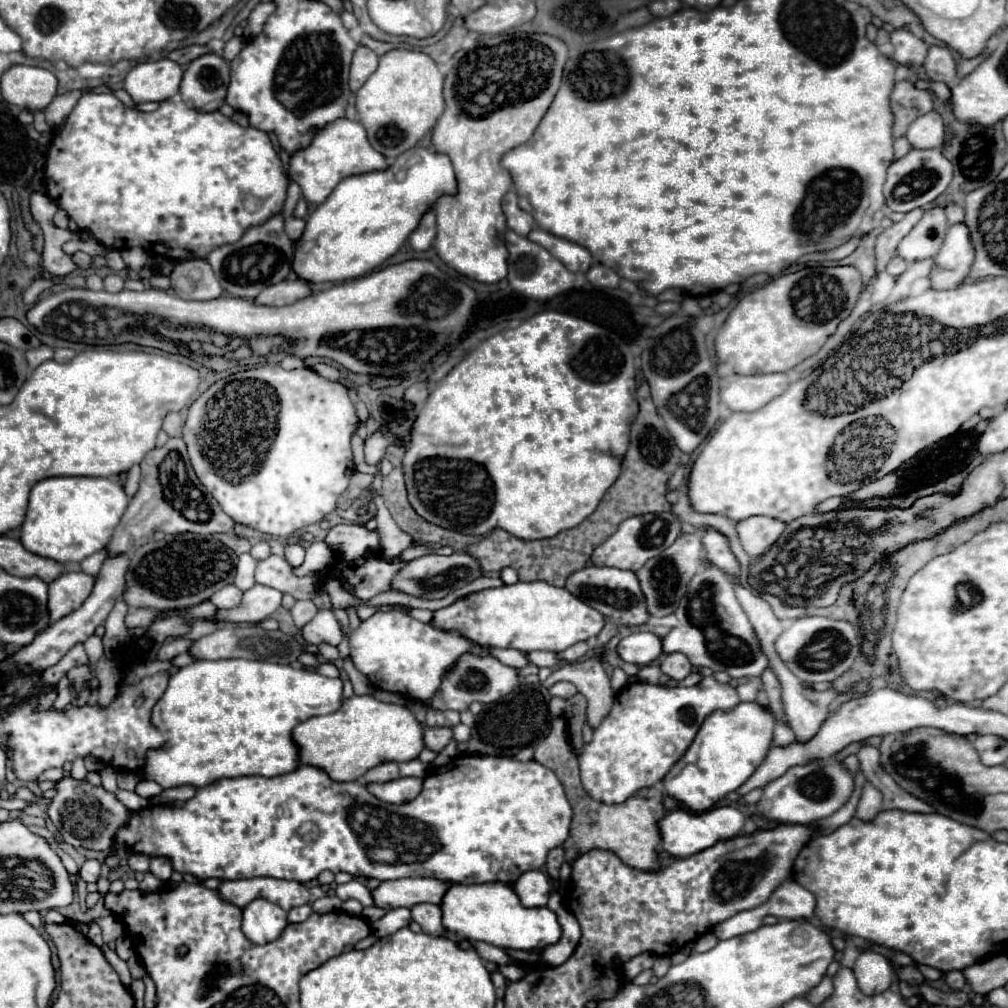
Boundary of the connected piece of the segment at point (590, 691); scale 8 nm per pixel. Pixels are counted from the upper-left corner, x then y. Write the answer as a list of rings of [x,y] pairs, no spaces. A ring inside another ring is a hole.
[[[591,657],[585,661],[579,661],[577,665],[565,663],[559,669],[555,669],[549,679],[543,681],[543,685],[549,689],[557,681],[571,681],[581,695],[587,697],[587,721],[591,727],[597,727],[605,715],[609,715],[615,693],[611,689],[611,681],[603,669],[601,657]]]

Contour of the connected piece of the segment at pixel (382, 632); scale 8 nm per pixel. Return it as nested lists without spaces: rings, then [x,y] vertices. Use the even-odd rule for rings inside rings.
[[[377,611],[369,619],[361,621],[359,627],[351,631],[349,645],[355,667],[367,675],[373,687],[401,693],[417,701],[427,701],[433,697],[441,685],[441,671],[445,671],[445,667],[449,667],[461,651],[477,651],[477,655],[487,655],[483,647],[473,645],[455,631],[435,629],[403,611]]]

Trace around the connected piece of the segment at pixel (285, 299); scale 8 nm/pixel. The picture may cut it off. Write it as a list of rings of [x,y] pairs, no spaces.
[[[287,279],[285,283],[277,283],[277,287],[265,287],[265,291],[261,291],[253,303],[257,305],[289,305],[295,303],[297,299],[303,299],[305,295],[309,295],[309,287],[303,281],[291,281]]]

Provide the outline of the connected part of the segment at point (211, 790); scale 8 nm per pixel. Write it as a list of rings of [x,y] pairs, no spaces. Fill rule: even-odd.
[[[463,755],[455,757],[445,767],[435,769],[427,775],[423,791],[417,799],[403,803],[403,805],[389,805],[379,801],[375,795],[369,793],[369,789],[359,781],[339,783],[329,779],[329,775],[311,765],[301,765],[297,771],[279,775],[279,777],[235,777],[235,779],[217,779],[215,783],[197,789],[195,797],[185,801],[181,807],[169,807],[169,805],[147,805],[145,809],[133,811],[129,817],[129,823],[119,827],[115,833],[115,843],[125,845],[131,853],[143,853],[147,857],[169,857],[171,865],[179,873],[189,873],[199,879],[215,877],[215,879],[247,879],[247,877],[275,877],[275,879],[297,879],[299,883],[307,883],[317,879],[317,875],[325,869],[339,873],[345,871],[353,877],[371,877],[377,881],[389,881],[389,879],[401,879],[401,877],[435,877],[435,879],[449,879],[451,883],[461,885],[475,885],[475,883],[507,883],[513,885],[525,871],[541,869],[541,865],[547,859],[547,853],[561,845],[569,835],[569,823],[571,823],[573,811],[565,797],[565,791],[557,779],[557,775],[547,769],[545,765],[537,761],[517,761],[511,757],[481,757],[481,755]]]

